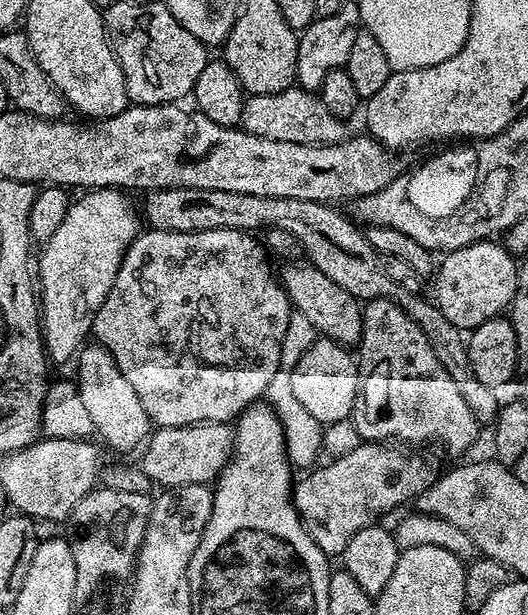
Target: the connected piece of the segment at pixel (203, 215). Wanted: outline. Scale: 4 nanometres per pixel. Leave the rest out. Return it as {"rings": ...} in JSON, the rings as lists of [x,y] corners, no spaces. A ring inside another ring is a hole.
{"rings":[[[155,189],[147,192],[145,197],[146,213],[144,209],[144,221],[150,229],[163,229],[170,232],[212,231],[214,228],[234,228],[247,231],[257,231],[256,229],[259,229],[259,231],[265,231],[274,226],[286,231],[288,235],[294,237],[297,241],[297,248],[302,253],[303,251],[306,252],[305,260],[309,264],[314,265],[320,271],[324,271],[324,275],[328,275],[328,279],[332,279],[332,283],[344,287],[344,291],[348,291],[352,296],[358,298],[359,302],[365,303],[379,299],[395,301],[415,321],[420,327],[420,331],[424,331],[428,343],[432,343],[432,351],[436,351],[436,359],[440,359],[440,367],[444,367],[444,371],[448,371],[448,375],[452,375],[456,388],[460,390],[460,395],[464,395],[464,403],[468,403],[474,418],[480,423],[486,423],[486,421],[490,421],[489,423],[497,422],[500,401],[494,398],[496,396],[495,390],[482,385],[476,379],[468,359],[467,338],[464,336],[463,330],[458,329],[452,323],[448,323],[448,319],[444,319],[444,311],[440,311],[440,307],[434,304],[433,300],[426,298],[425,301],[425,296],[409,293],[404,291],[404,287],[392,283],[392,279],[388,279],[388,275],[384,275],[379,254],[370,246],[370,241],[365,232],[361,228],[358,230],[357,227],[359,228],[359,226],[349,216],[346,218],[344,214],[336,210],[339,208],[336,208],[333,204],[324,201],[309,201],[308,199],[240,195],[236,191],[216,191],[215,189]]]}

